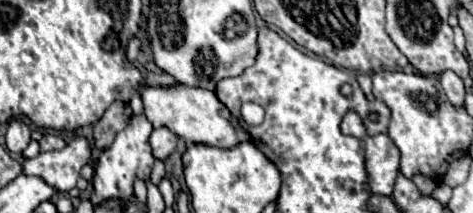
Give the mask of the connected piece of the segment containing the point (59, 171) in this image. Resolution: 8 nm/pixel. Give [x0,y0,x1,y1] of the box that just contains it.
[21,137,91,193]

